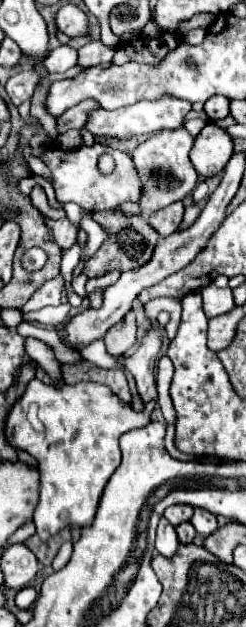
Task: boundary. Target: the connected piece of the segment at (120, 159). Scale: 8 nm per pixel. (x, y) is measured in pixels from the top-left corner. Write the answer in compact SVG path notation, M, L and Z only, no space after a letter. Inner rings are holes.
M94 142L92 146L80 146L76 150L46 148L40 158L52 172L50 184L54 188L56 200L60 204L74 202L80 208L86 208L90 212L100 212L100 210L116 210L126 202L140 202L140 198L142 198L142 182L140 182L136 166L134 166L134 160L130 154L126 154L122 150ZM104 152L110 152L110 156L116 162L116 168L110 176L102 176L98 172L98 156Z

